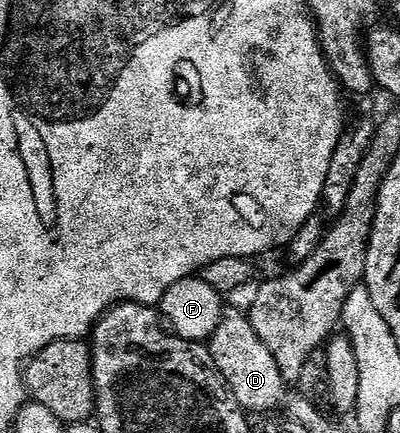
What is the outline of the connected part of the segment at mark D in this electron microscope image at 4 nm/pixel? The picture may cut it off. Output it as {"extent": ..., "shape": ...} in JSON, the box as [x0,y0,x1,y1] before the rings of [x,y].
{"extent":[209,309,288,414],"shape":[[[228,309],[223,319],[217,324],[217,330],[211,334],[209,349],[213,356],[213,364],[226,380],[227,387],[233,392],[244,411],[257,410],[263,414],[266,410],[275,410],[287,402],[288,379],[284,378],[281,368],[277,368],[277,360],[273,360],[273,352],[265,348],[261,336],[253,328],[250,317],[246,313]]]}

